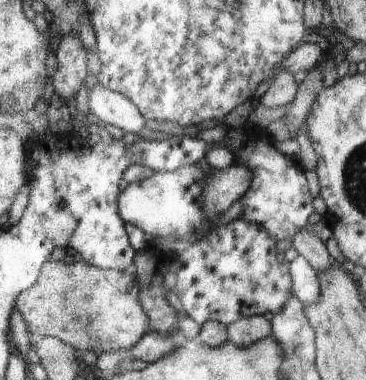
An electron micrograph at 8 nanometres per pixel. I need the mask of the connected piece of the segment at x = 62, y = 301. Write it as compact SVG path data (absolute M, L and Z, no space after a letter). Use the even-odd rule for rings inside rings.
M46 261L46 270L38 278L38 286L21 293L17 309L35 336L54 334L66 344L82 350L116 352L130 348L149 330L149 318L138 304L138 282L127 272L100 270L86 262L75 261L70 266L62 261ZM44 306L54 306L56 314L44 312Z

